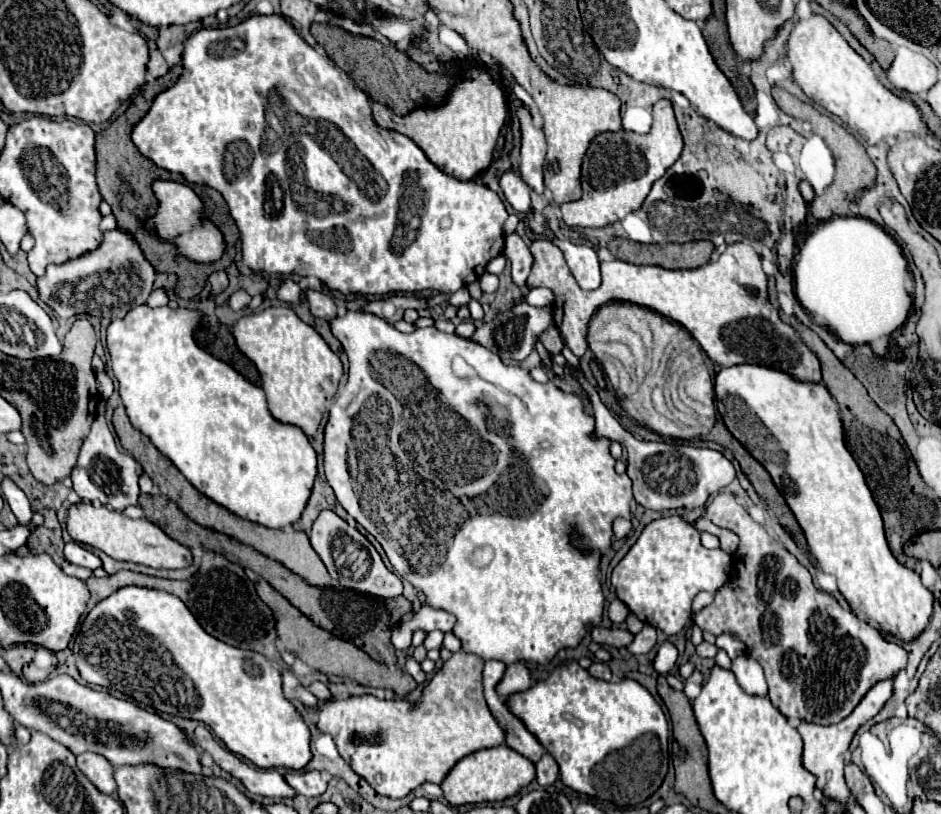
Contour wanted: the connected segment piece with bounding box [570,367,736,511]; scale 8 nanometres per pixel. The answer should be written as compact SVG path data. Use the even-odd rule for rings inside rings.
M570 367L570 375L582 385L584 393L588 395L588 399L592 403L595 418L592 438L610 437L612 441L624 443L626 453L628 453L628 477L632 479L632 485L634 485L634 499L642 507L654 509L654 511L696 509L696 507L702 507L714 491L720 491L722 487L726 487L734 481L736 469L722 455L722 451L702 449L702 447L692 447L692 445L670 445L664 441L640 441L614 419L614 415L600 401L596 389L582 375L582 371L578 373L578 369Z

